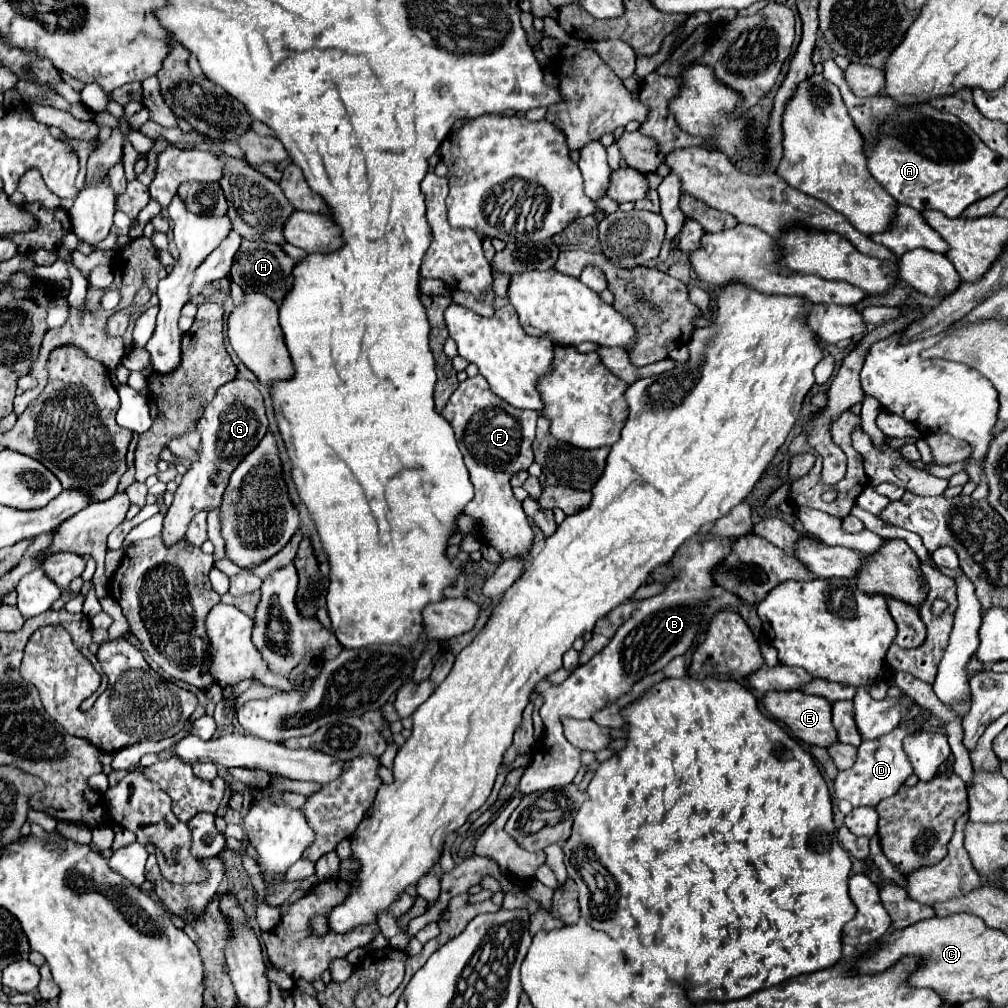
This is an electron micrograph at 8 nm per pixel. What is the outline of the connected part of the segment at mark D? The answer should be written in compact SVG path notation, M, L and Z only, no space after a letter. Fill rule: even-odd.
M912 725L906 729L894 729L892 733L885 734L874 741L862 741L852 769L838 771L838 775L834 777L836 799L846 799L854 807L862 807L862 805L874 807L882 799L892 797L898 791L898 787L906 781L906 777L912 775L912 765L902 751L902 737L906 737L916 729L918 725Z

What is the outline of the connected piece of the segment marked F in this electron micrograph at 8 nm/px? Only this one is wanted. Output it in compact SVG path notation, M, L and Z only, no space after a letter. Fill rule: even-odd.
M476 375L458 385L442 409L442 415L456 433L458 447L464 455L464 463L476 491L464 513L476 517L476 521L486 527L486 537L482 541L496 547L504 559L528 555L532 547L532 529L520 501L516 501L512 495L510 477L522 469L528 469L534 461L532 441L538 413L532 409L512 407L490 391L490 385L482 375Z

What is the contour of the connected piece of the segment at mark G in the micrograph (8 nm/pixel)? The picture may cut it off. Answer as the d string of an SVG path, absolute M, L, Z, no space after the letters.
M234 379L222 385L214 399L206 405L204 413L196 419L196 431L200 433L200 451L184 473L182 483L174 493L174 501L164 517L162 537L166 545L172 545L184 537L188 521L194 517L194 513L204 507L220 505L220 497L228 485L230 473L266 435L268 419L260 391L254 387L254 383L244 379Z

